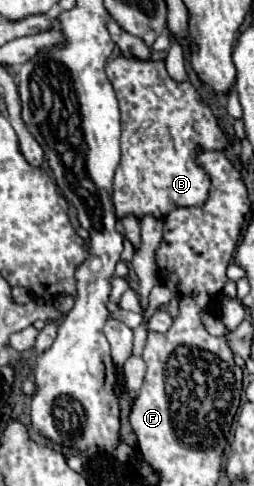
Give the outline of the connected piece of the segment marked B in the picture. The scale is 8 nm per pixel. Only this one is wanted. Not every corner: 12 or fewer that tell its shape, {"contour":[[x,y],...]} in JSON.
{"contour":[[118,56],[116,216],[200,206],[226,136],[164,62]]}

